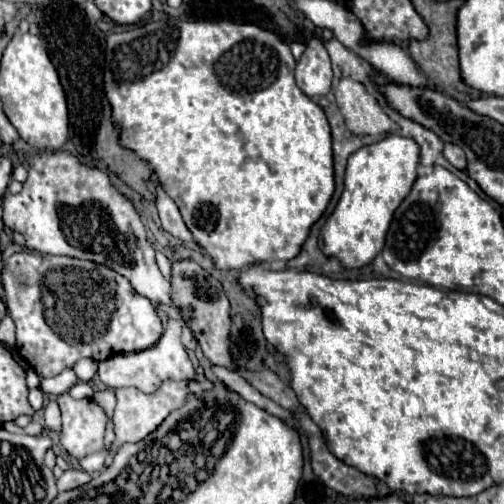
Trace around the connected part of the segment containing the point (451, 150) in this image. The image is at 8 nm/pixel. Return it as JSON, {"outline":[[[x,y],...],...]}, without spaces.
{"outline":[[[445,144],[445,150],[443,150],[445,158],[457,168],[457,170],[465,170],[467,168],[467,160],[465,160],[465,154],[459,146],[455,144]]]}

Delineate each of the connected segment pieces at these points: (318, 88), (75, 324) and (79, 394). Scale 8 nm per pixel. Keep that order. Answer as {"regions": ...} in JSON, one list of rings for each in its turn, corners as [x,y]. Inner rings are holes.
{"regions":[[[[313,32],[311,38],[307,40],[307,48],[301,54],[295,68],[295,80],[297,86],[311,98],[327,94],[331,90],[333,80],[331,60],[317,32]]],[[[23,246],[21,250],[7,252],[3,256],[1,286],[7,312],[9,316],[13,316],[13,322],[17,326],[19,354],[27,358],[27,362],[41,378],[55,376],[65,370],[65,366],[71,368],[81,356],[99,362],[109,358],[111,354],[147,350],[155,346],[163,334],[163,324],[153,304],[147,298],[139,296],[121,274],[89,260],[41,254]]],[[[77,382],[77,384],[69,390],[69,394],[71,394],[73,398],[91,398],[91,396],[93,396],[93,386],[91,386],[89,382]]]]}

